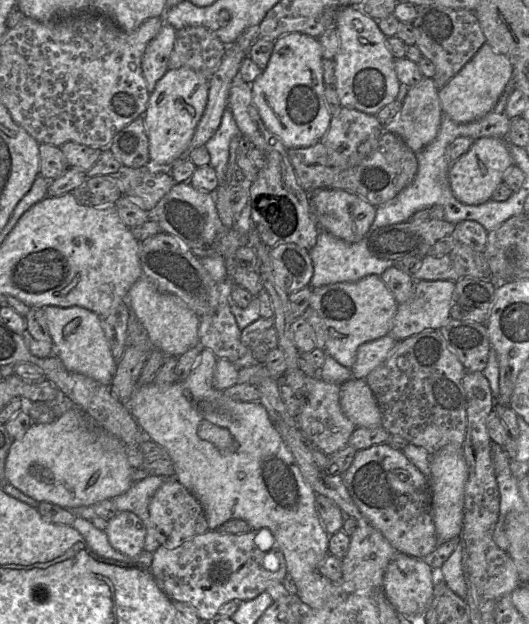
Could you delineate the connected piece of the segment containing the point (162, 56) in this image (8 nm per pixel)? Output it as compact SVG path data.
M165 22L145 50L141 66L146 87L150 94L169 69L168 64L175 45L176 32L171 25Z

